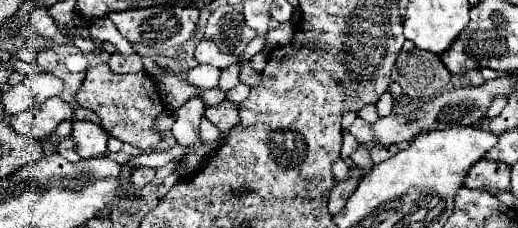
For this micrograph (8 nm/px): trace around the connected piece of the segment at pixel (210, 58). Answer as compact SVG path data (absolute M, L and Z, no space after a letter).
M201 39L201 43L197 45L195 59L197 59L197 63L209 63L209 65L215 65L215 67L229 67L229 65L239 61L239 57L235 57L235 55L223 55L215 47L215 43L211 43L207 39Z

